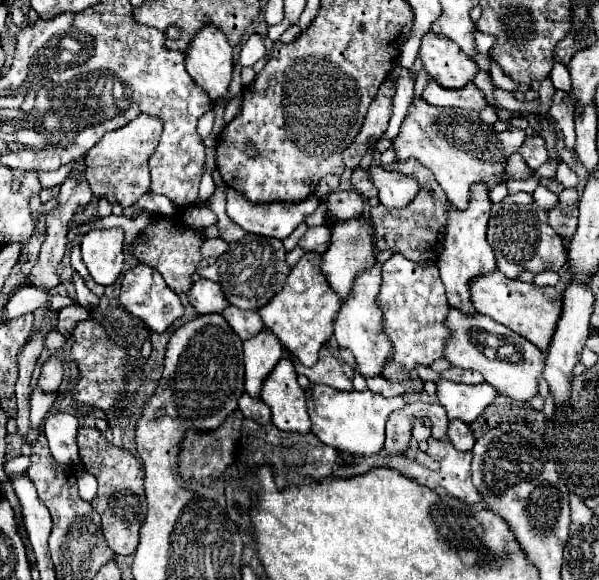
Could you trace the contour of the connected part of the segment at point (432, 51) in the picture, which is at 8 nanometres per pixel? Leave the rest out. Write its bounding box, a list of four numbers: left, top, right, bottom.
[420,32,478,88]

